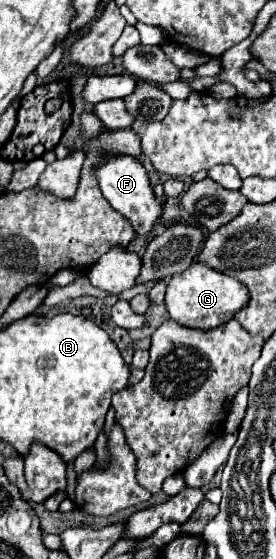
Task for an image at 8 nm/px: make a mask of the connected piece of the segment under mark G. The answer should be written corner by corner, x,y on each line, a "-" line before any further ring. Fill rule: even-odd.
201,262
191,264
191,268
187,268
183,274
173,276
167,284
167,296
165,296
167,312
177,324
187,326
187,328
213,330
233,320
235,312
239,312
247,304
249,304
249,292
243,284
239,284
231,276
223,276
221,272
207,268

